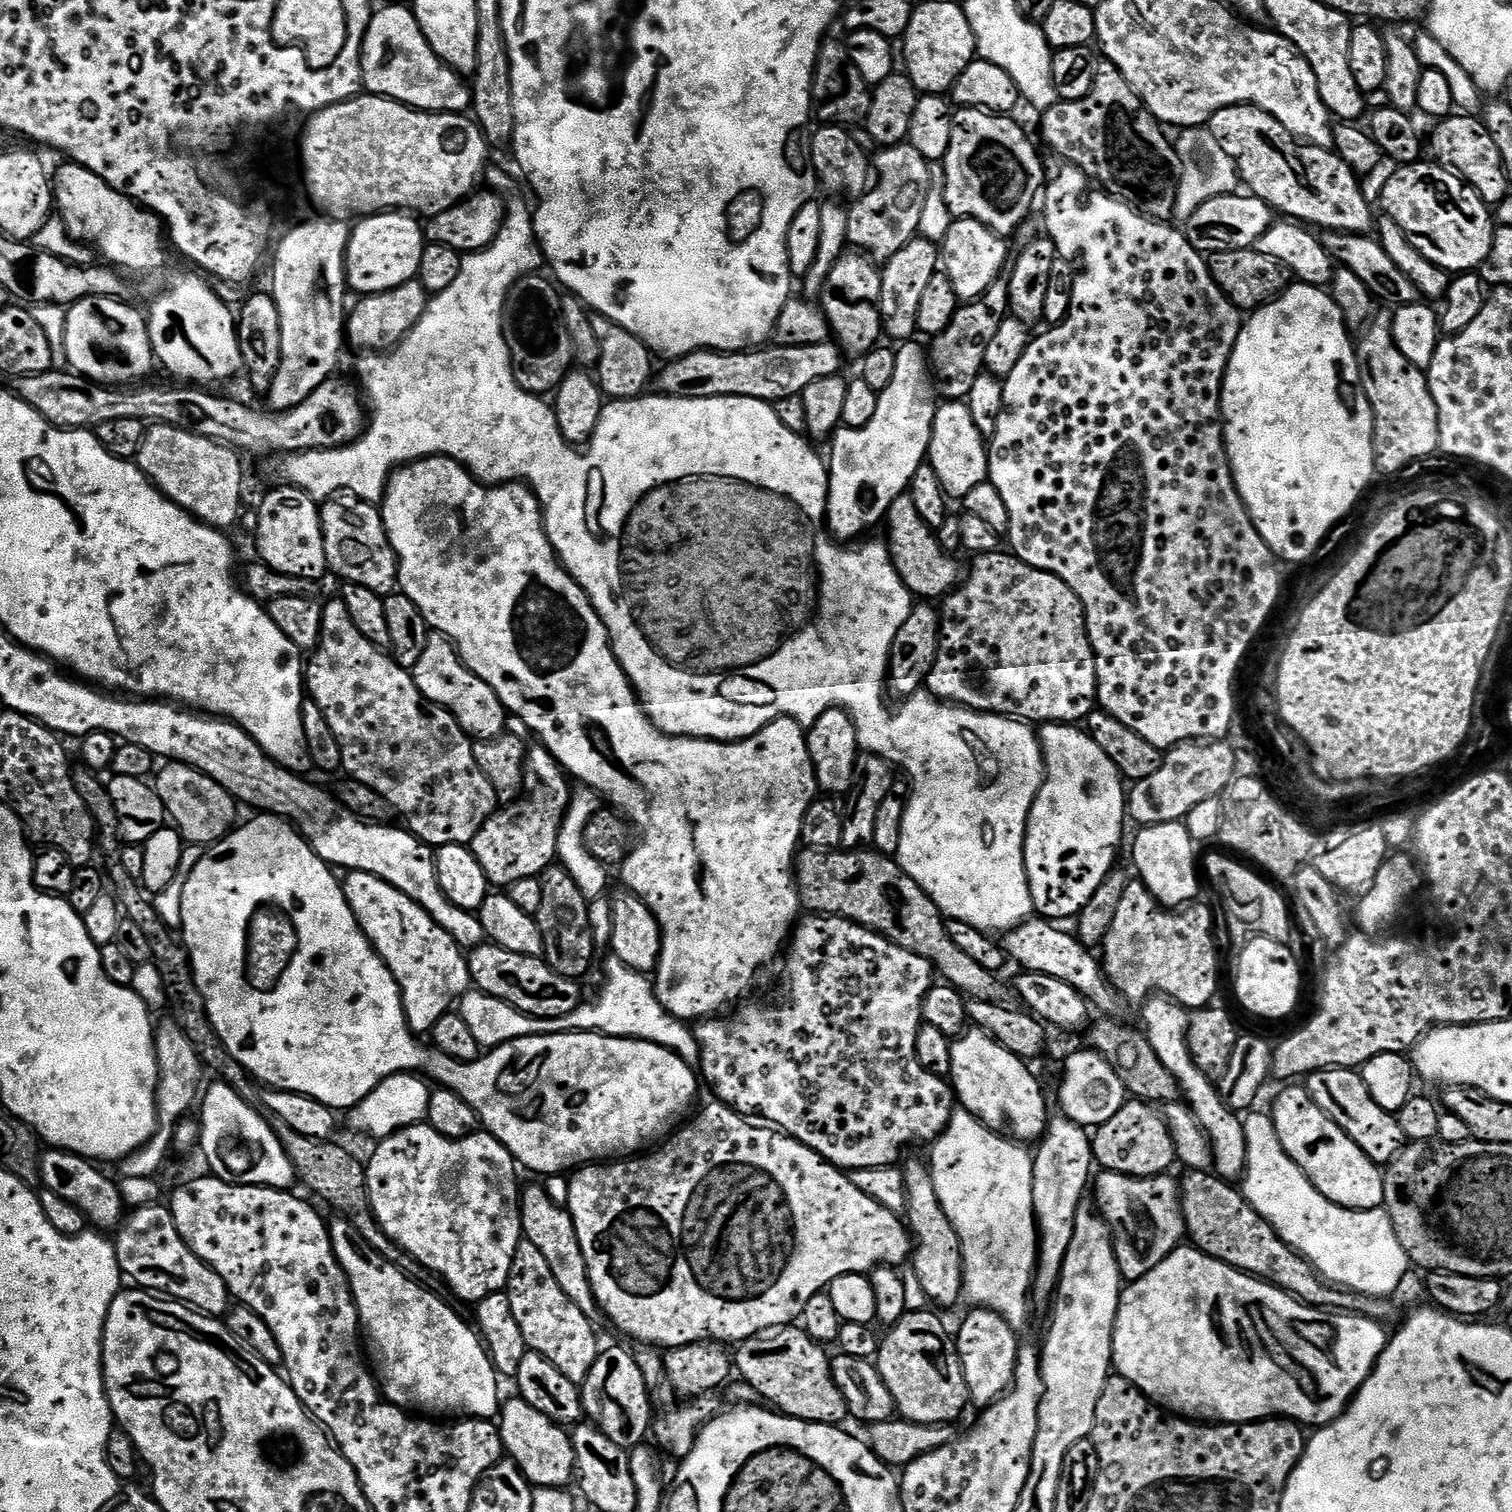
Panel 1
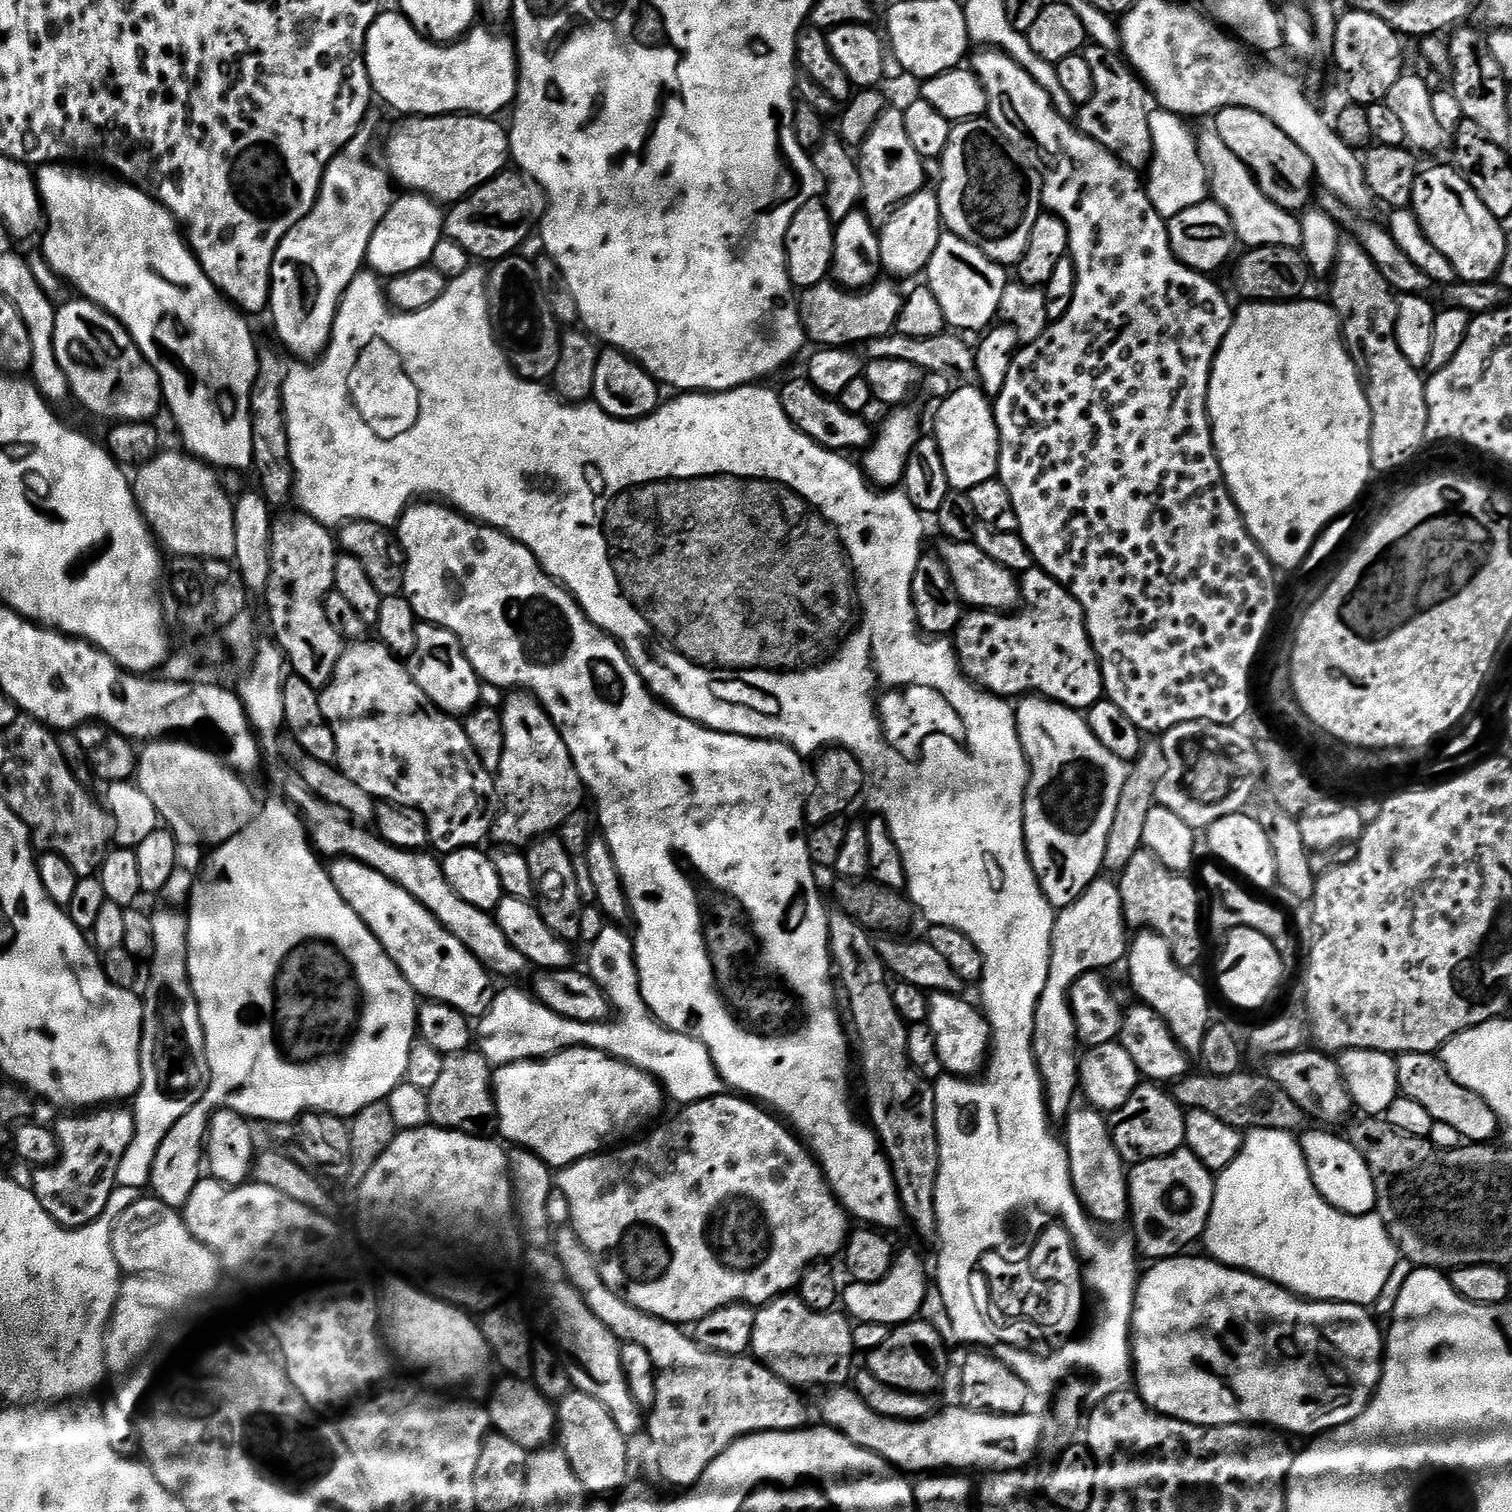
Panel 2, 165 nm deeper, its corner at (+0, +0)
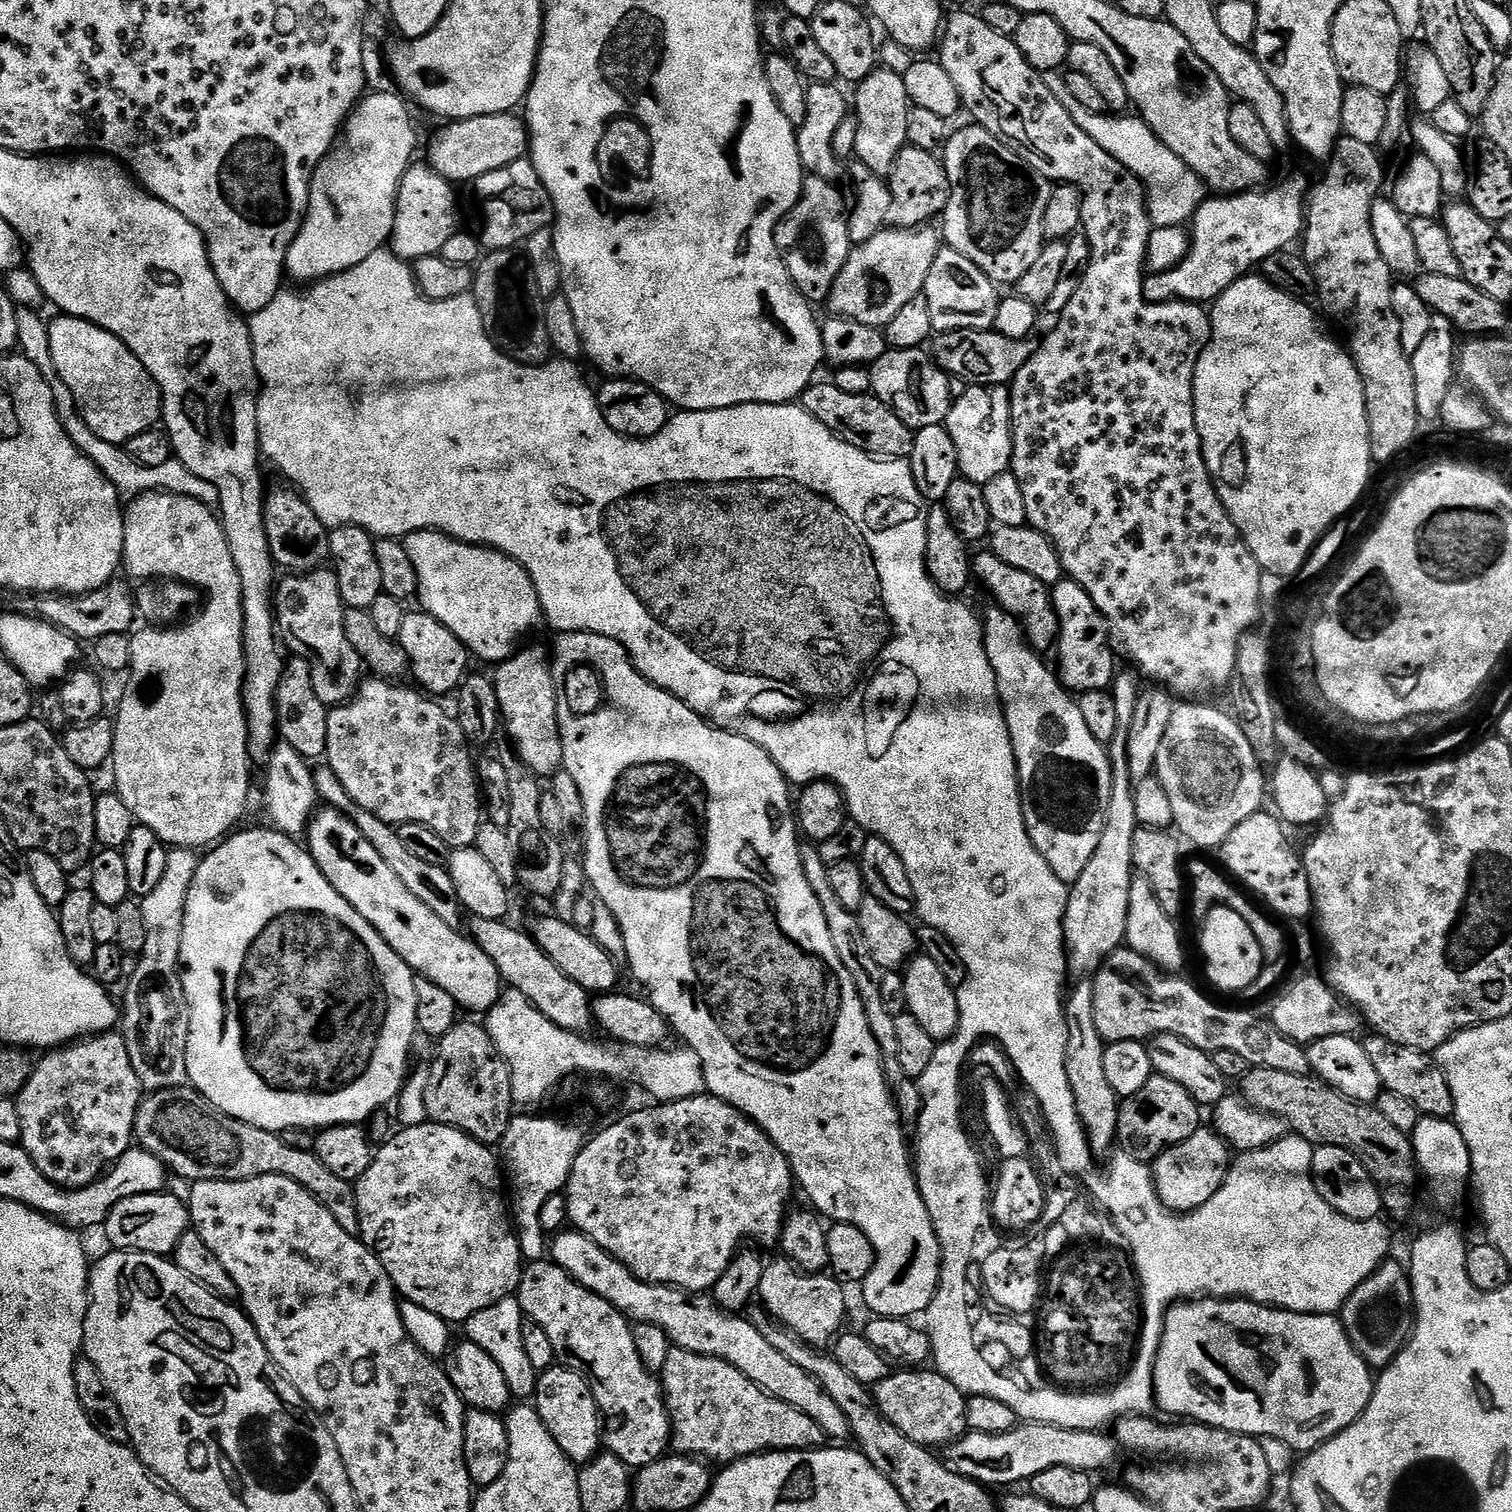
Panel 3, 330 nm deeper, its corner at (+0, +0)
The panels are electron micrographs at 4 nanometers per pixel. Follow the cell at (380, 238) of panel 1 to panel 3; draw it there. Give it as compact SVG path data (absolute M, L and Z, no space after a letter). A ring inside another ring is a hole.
M413 163L400 183L390 241L391 251L409 262L415 262L423 256L437 255L446 243L446 238L458 231L455 190L445 176L439 176L427 163Z

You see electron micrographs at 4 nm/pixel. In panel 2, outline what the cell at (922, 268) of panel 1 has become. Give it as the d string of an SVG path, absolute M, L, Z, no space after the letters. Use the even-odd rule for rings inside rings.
M921 190L907 196L895 208L887 222L879 229L882 258L880 267L892 276L916 276L927 269L930 258L936 256L938 242L945 231L940 213L940 198L935 191Z

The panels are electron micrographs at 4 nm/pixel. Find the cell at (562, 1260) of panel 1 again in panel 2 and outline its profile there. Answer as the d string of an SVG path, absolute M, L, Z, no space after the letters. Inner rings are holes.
M564 1226L555 1233L554 1251L566 1278L578 1290L582 1302L616 1336L621 1344L638 1342L638 1346L646 1346L650 1354L650 1362L654 1362L656 1371L656 1401L653 1402L646 1416L646 1436L652 1439L652 1448L656 1451L656 1468L660 1476L668 1484L680 1488L676 1490L691 1489L702 1478L704 1471L718 1458L718 1454L725 1452L735 1440L741 1436L753 1436L759 1432L799 1432L809 1427L808 1408L799 1391L791 1384L786 1383L778 1374L760 1363L755 1356L745 1354L731 1356L708 1352L681 1325L671 1324L657 1316L646 1314L638 1310L638 1306L630 1306L630 1302L623 1300L610 1286L602 1282L602 1274L598 1274L598 1266L586 1250L582 1238L571 1226Z

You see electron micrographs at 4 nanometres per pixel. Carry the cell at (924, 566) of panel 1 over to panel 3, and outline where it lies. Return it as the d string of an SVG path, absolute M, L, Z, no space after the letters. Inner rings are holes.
M990 550L975 553L971 561L971 575L977 581L980 579L984 583L985 590L996 599L993 600L995 607L1009 612L1019 622L1027 643L1031 644L1037 652L1048 654L1055 649L1056 639L1060 636L1060 623L1058 614L1054 610L1049 585L1038 582L1038 578L1002 562L1002 558L998 558Z

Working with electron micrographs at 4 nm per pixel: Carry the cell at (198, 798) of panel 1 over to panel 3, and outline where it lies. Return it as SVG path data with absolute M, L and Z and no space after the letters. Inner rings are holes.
M147 492L137 500L127 501L124 508L124 558L123 567L133 581L163 582L180 581L192 588L203 590L200 616L193 618L189 624L179 626L148 626L145 632L137 631L131 637L132 663L126 673L128 681L124 684L124 697L120 700L120 709L114 715L114 750L110 761L112 776L116 779L114 791L120 796L131 811L137 825L149 828L165 846L172 848L207 849L225 839L237 827L236 823L244 816L248 808L248 791L252 784L248 781L248 719L244 713L244 615L242 614L242 578L238 578L238 566L234 566L234 554L230 554L230 546L226 542L224 525L217 513L202 502L185 496L170 495L163 492Z

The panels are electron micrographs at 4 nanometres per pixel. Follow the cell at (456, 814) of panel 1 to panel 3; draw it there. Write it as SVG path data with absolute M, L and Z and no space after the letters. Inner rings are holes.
M368 678L361 683L356 690L356 695L348 703L335 705L328 713L328 725L326 726L327 767L332 769L334 775L342 782L342 786L346 786L346 790L356 806L370 810L370 814L382 818L382 822L393 826L402 824L430 826L430 830L434 830L434 834L438 834L438 838L442 838L442 842L449 844L453 850L471 848L478 838L478 830L486 822L486 801L482 795L477 761L475 759L472 761L473 749L468 743L466 734L462 734L462 726L457 722L455 715L449 709L447 712L442 705L435 704L435 702L440 702L433 699L431 695L425 694L415 687L412 688L403 688L400 682L393 682L388 678Z

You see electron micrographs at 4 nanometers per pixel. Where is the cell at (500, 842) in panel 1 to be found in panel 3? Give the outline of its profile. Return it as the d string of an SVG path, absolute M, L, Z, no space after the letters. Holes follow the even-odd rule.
M522 648L513 651L509 660L501 659L495 665L497 668L494 671L494 683L500 718L506 725L506 736L507 732L509 736L507 739L520 760L537 776L552 778L561 771L564 751L550 656L540 648Z

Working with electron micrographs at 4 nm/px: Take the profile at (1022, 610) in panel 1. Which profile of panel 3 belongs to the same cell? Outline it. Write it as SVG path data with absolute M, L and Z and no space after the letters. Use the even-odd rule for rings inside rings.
M1067 578L1051 585L1050 591L1060 623L1060 636L1054 649L1055 655L1060 655L1060 683L1073 694L1111 689L1118 675L1118 660L1108 642L1108 624L1098 606L1094 606L1094 598L1090 598L1090 594L1086 594L1078 582Z

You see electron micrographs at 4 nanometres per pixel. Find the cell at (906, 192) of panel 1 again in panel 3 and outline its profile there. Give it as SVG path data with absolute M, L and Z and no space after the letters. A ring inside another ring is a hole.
M880 66L855 85L854 92L854 119L857 126L855 159L860 159L871 175L887 177L895 169L900 151L909 147L906 114L910 101L906 94L906 82L899 71Z

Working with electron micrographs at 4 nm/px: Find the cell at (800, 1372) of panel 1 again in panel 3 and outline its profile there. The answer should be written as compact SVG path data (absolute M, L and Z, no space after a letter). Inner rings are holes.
M777 1258L773 1264L765 1263L758 1296L772 1319L785 1324L804 1343L811 1344L817 1350L824 1350L841 1335L845 1327L844 1315L848 1312L848 1300L844 1292L845 1285L835 1276L801 1272L789 1260Z

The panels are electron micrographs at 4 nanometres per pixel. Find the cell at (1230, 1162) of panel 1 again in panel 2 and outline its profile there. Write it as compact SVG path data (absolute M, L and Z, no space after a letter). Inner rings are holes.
M1137 931L1128 946L1127 964L1128 980L1140 999L1137 1001L1159 1014L1185 1052L1198 1054L1202 1050L1202 1041L1206 1039L1208 1025L1213 1019L1212 1012L1208 1009L1208 992L1192 977L1193 973L1189 969L1176 965L1170 941L1157 932Z

